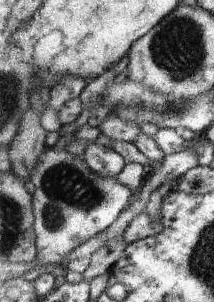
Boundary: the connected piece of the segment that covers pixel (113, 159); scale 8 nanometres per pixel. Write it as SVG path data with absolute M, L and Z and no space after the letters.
M102 141L87 144L83 158L91 165L94 171L103 176L115 177L120 175L124 171L124 167L126 167L124 157Z

